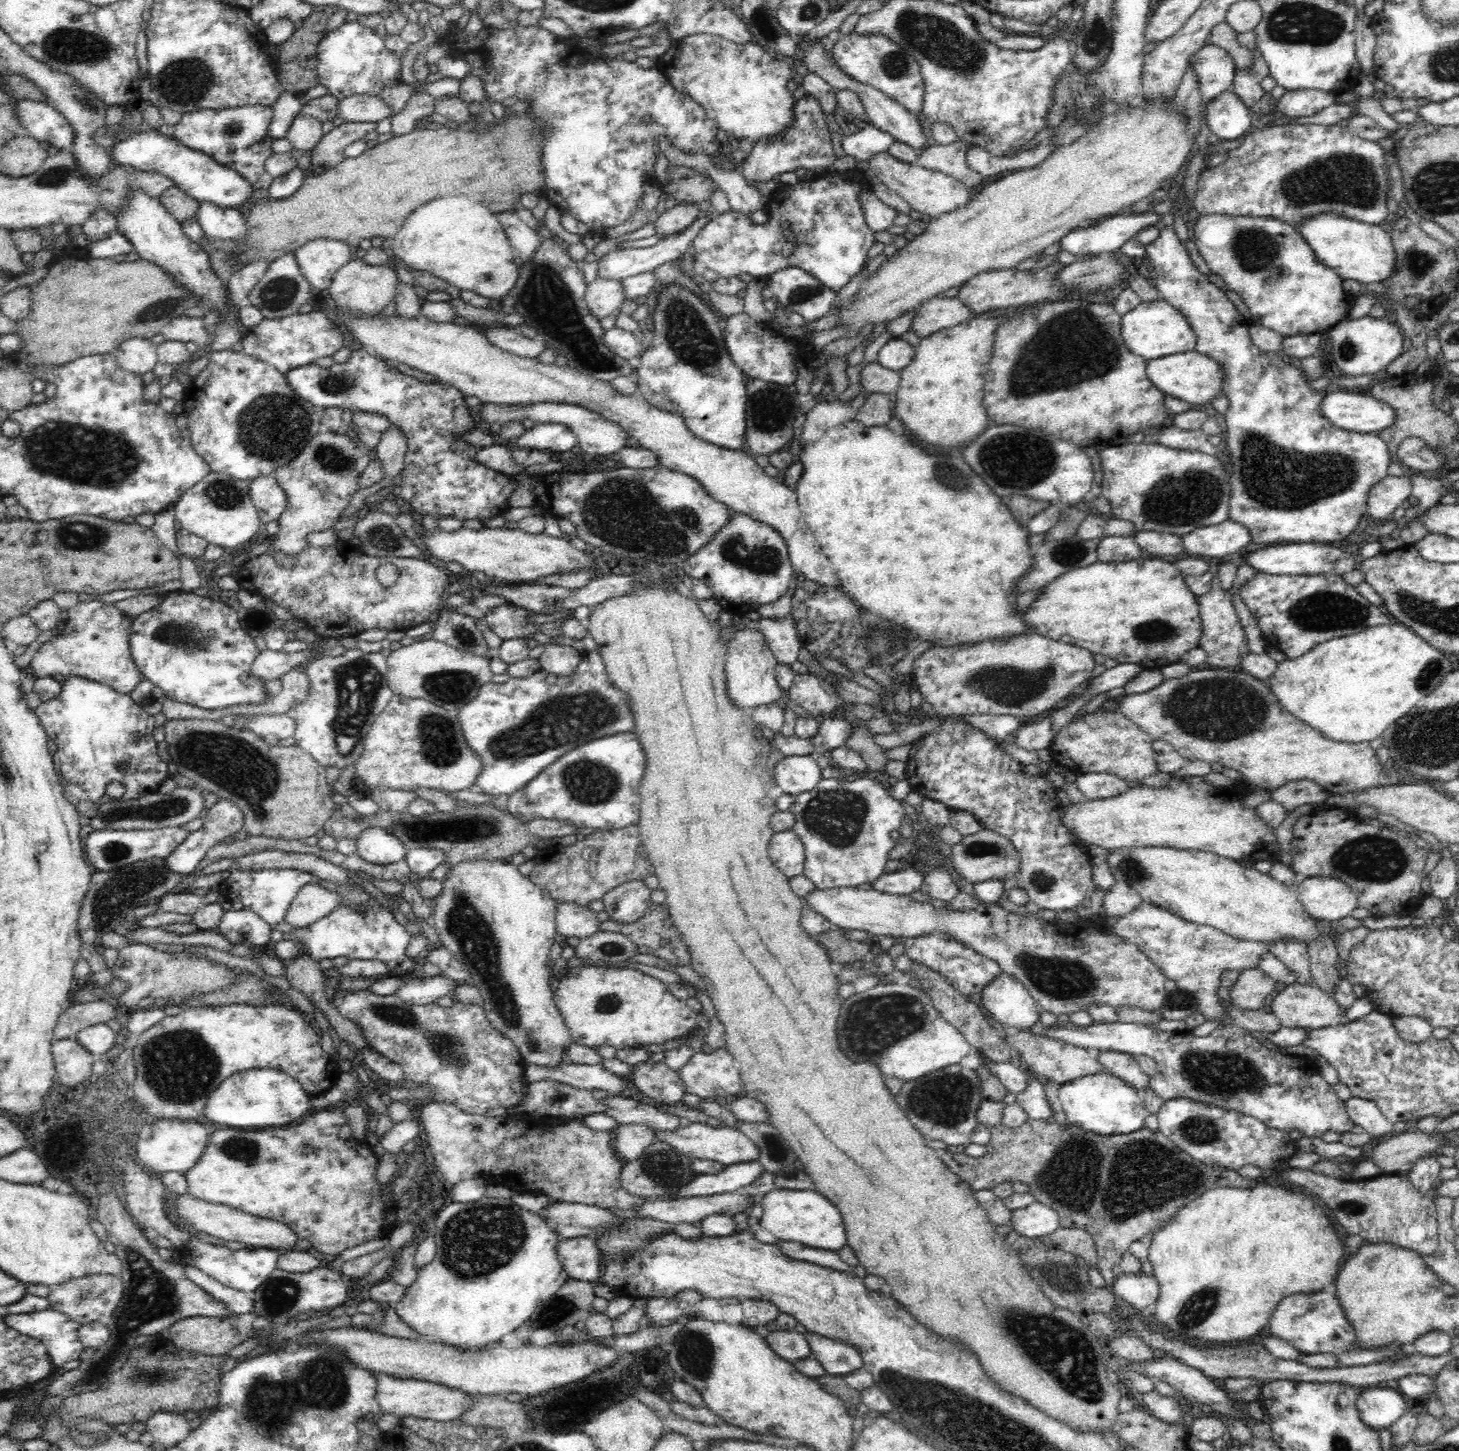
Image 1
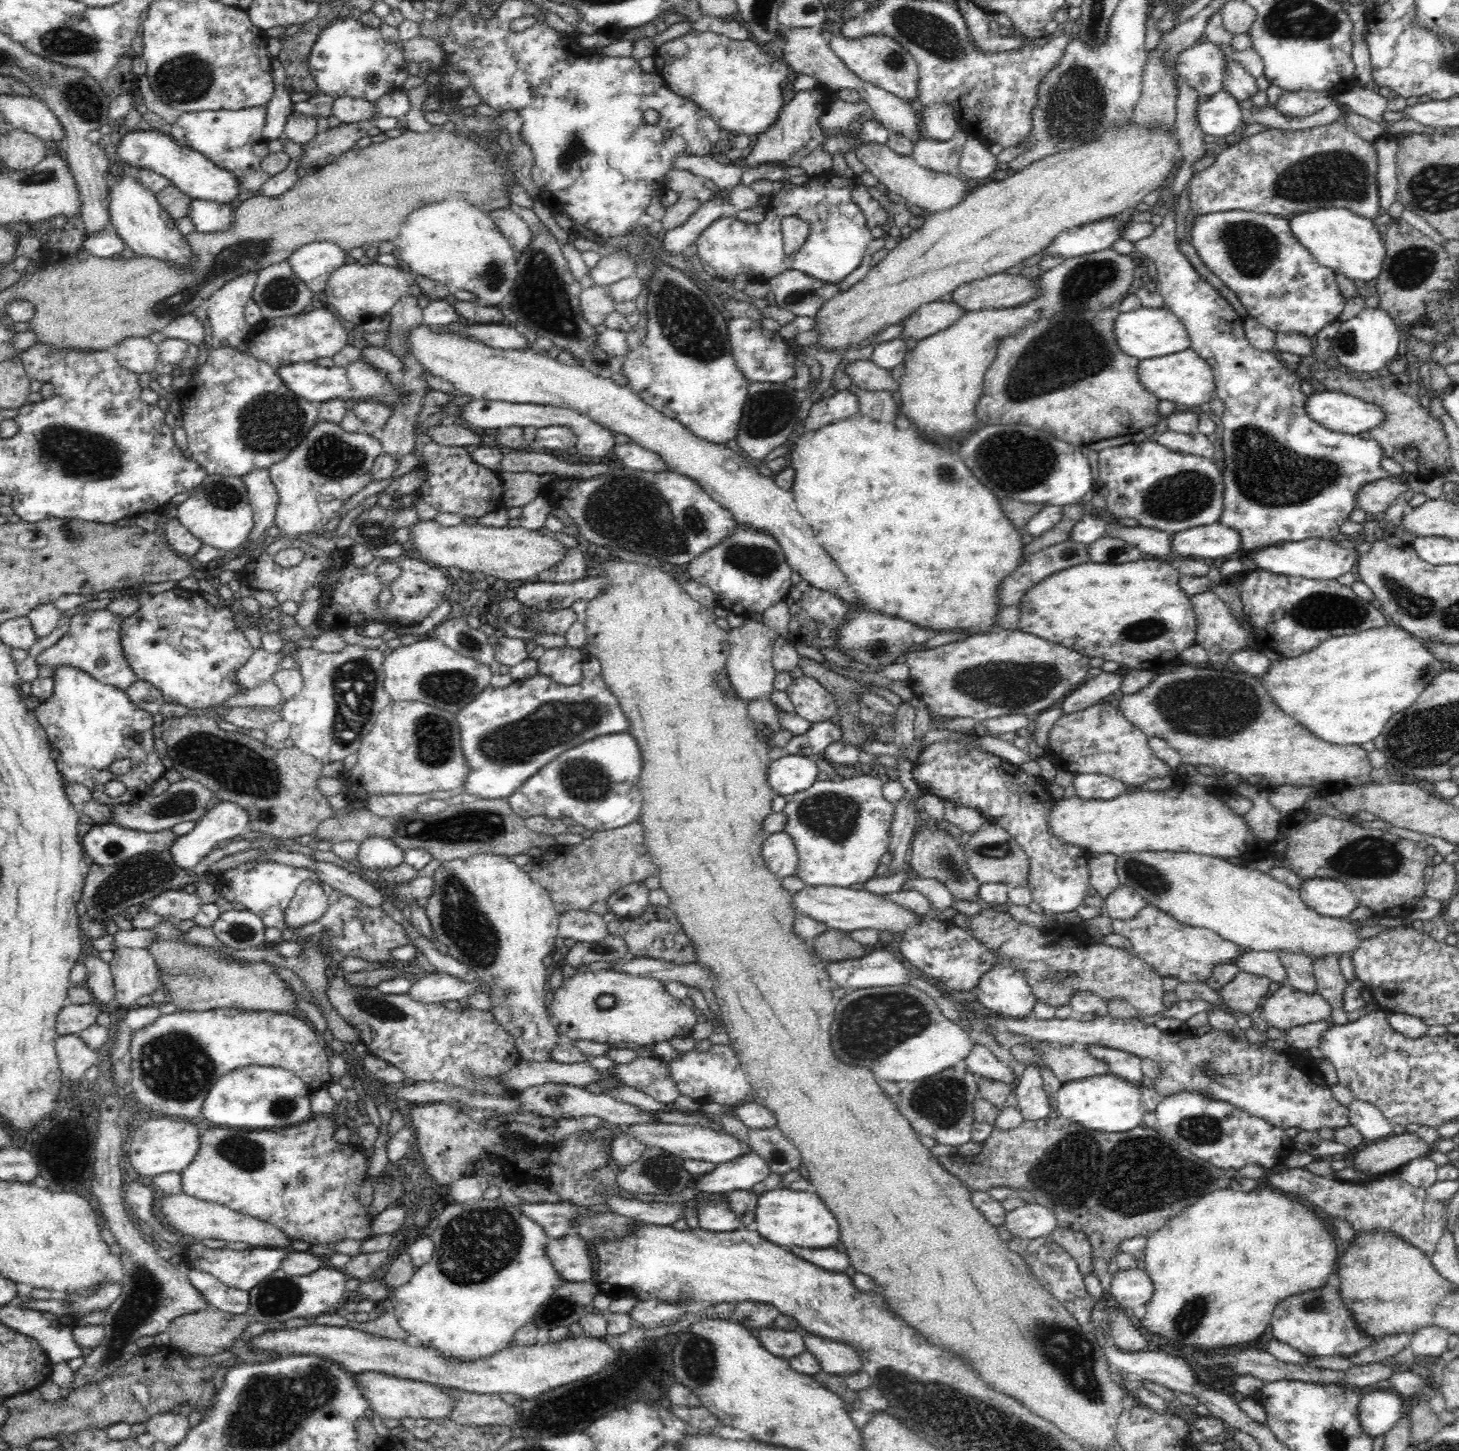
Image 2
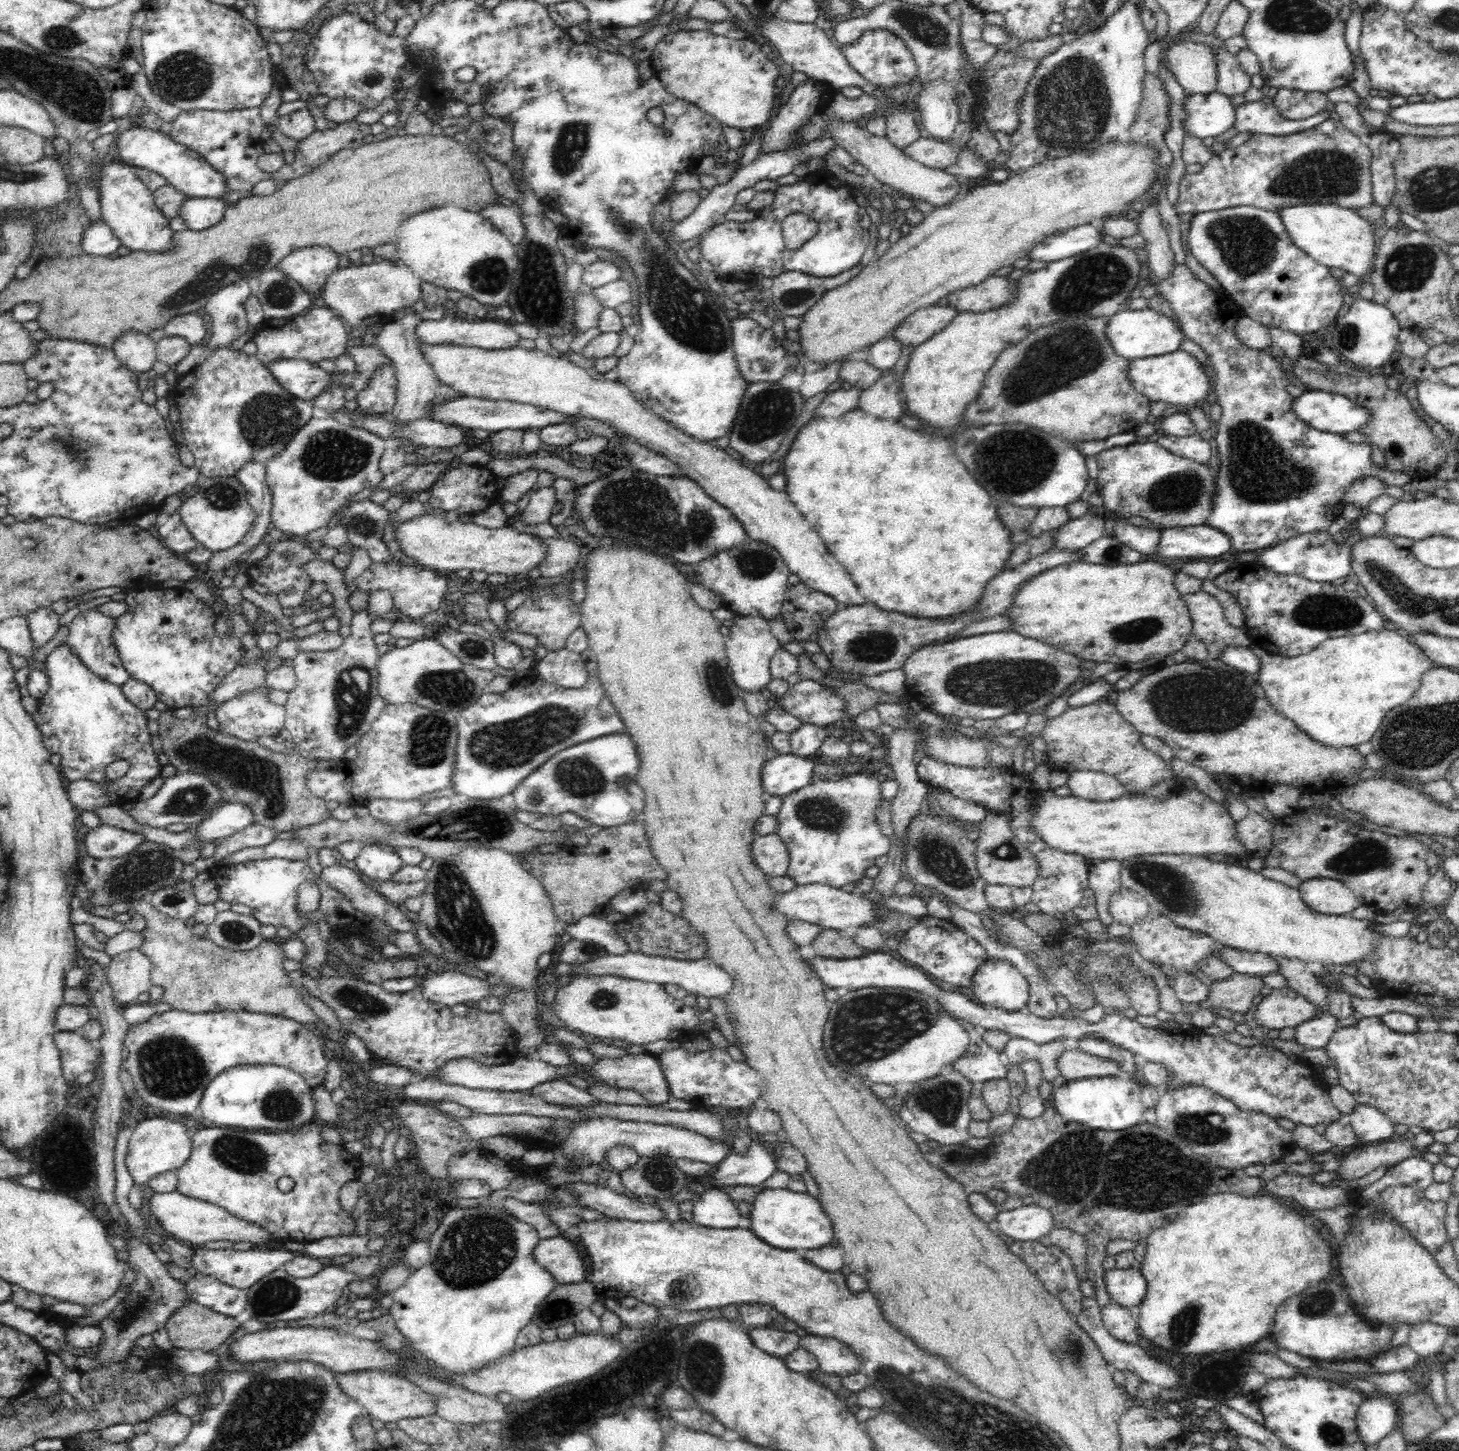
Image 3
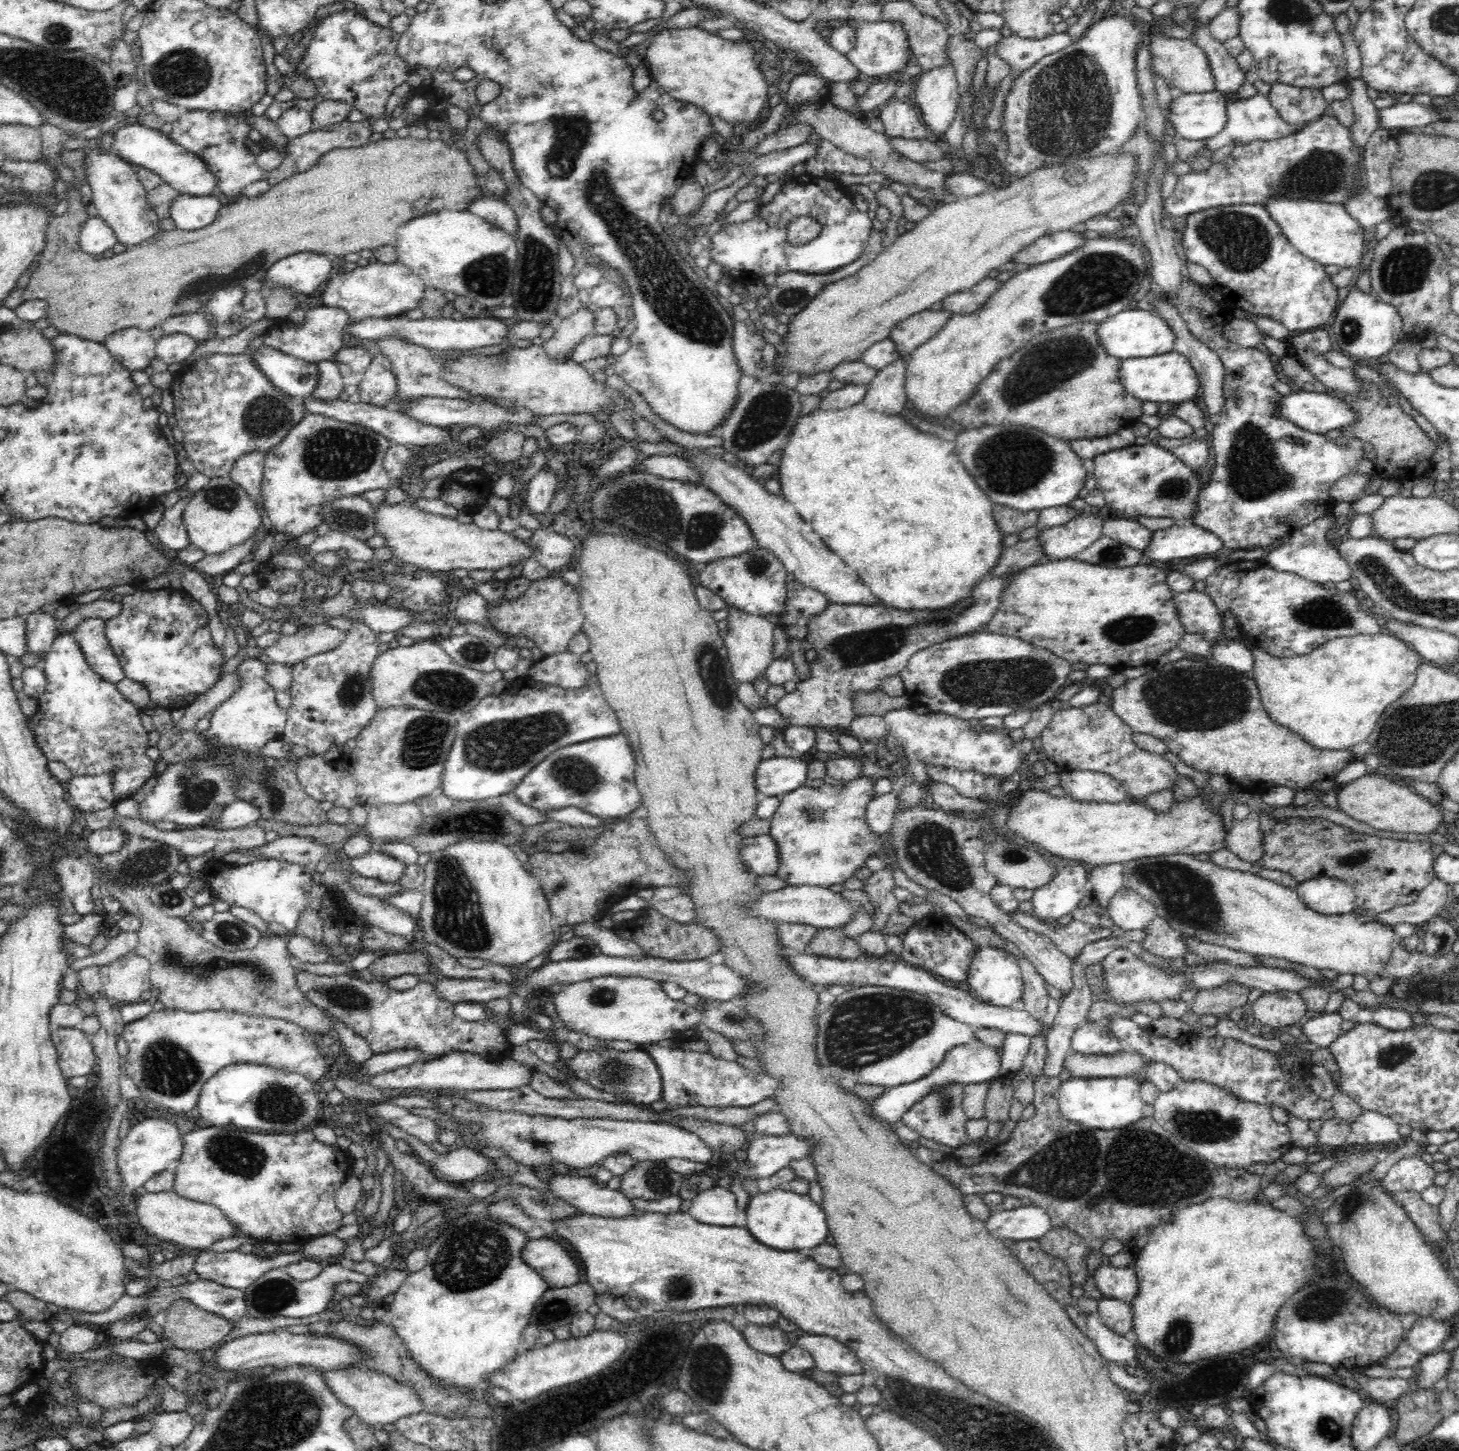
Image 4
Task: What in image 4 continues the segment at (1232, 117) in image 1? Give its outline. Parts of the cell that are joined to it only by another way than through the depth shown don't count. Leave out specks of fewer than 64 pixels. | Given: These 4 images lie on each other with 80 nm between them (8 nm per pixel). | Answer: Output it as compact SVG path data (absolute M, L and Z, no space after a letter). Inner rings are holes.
M1216 90L1208 93L1174 93L1168 108L1170 124L1177 136L1207 140L1220 134L1229 121L1228 96Z

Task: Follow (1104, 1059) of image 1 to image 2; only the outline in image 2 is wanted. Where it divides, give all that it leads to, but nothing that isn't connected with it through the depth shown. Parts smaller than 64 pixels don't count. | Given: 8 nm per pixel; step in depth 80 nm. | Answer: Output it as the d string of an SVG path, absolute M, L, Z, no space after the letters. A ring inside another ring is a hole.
M1098 1045L1087 1046L1086 1050L1101 1062L1108 1064L1108 1074L1124 1078L1139 1087L1142 1086L1144 1074L1139 1056L1120 1050L1104 1049L1103 1046Z

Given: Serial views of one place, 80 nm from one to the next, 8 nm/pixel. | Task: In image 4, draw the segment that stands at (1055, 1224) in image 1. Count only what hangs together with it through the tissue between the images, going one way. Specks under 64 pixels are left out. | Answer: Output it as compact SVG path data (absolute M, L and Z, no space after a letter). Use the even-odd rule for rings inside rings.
M1027 1205L1014 1210L995 1209L985 1220L994 1238L1002 1240L1037 1240L1051 1229L1051 1216L1042 1207Z

